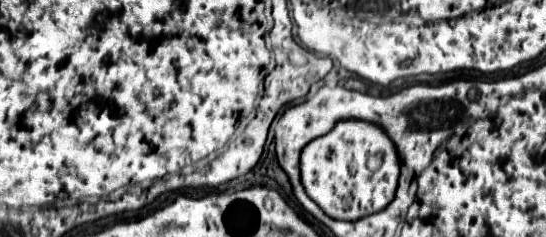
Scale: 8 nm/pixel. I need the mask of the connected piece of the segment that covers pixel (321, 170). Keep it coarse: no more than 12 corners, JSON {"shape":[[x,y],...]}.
{"shape":[[373,122],[303,148],[301,184],[335,220],[393,200],[399,154]]}

